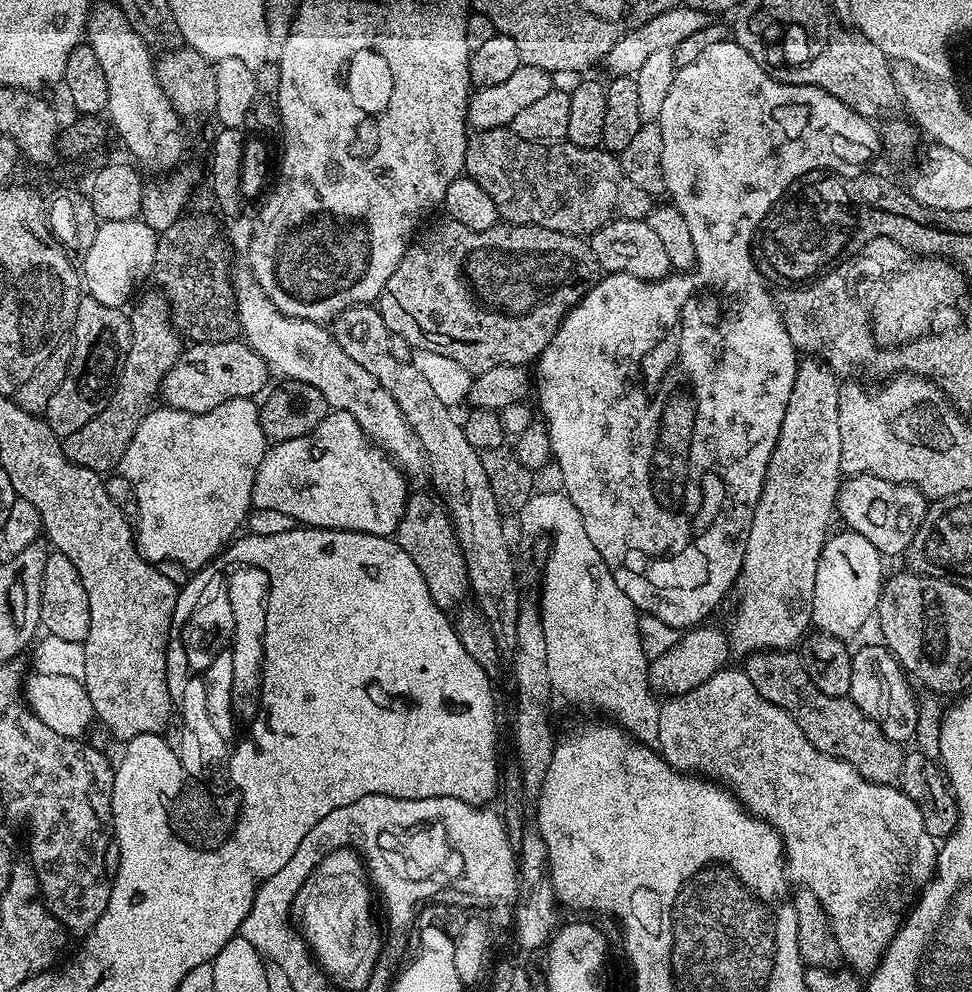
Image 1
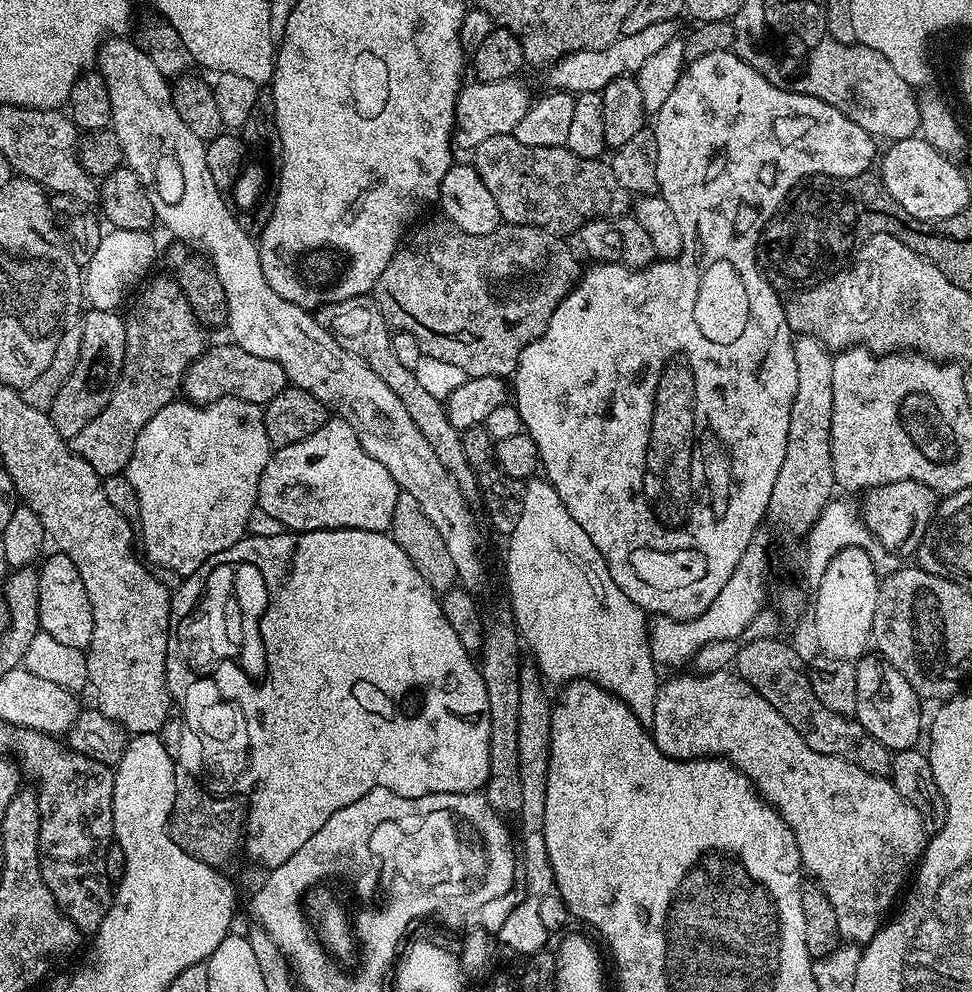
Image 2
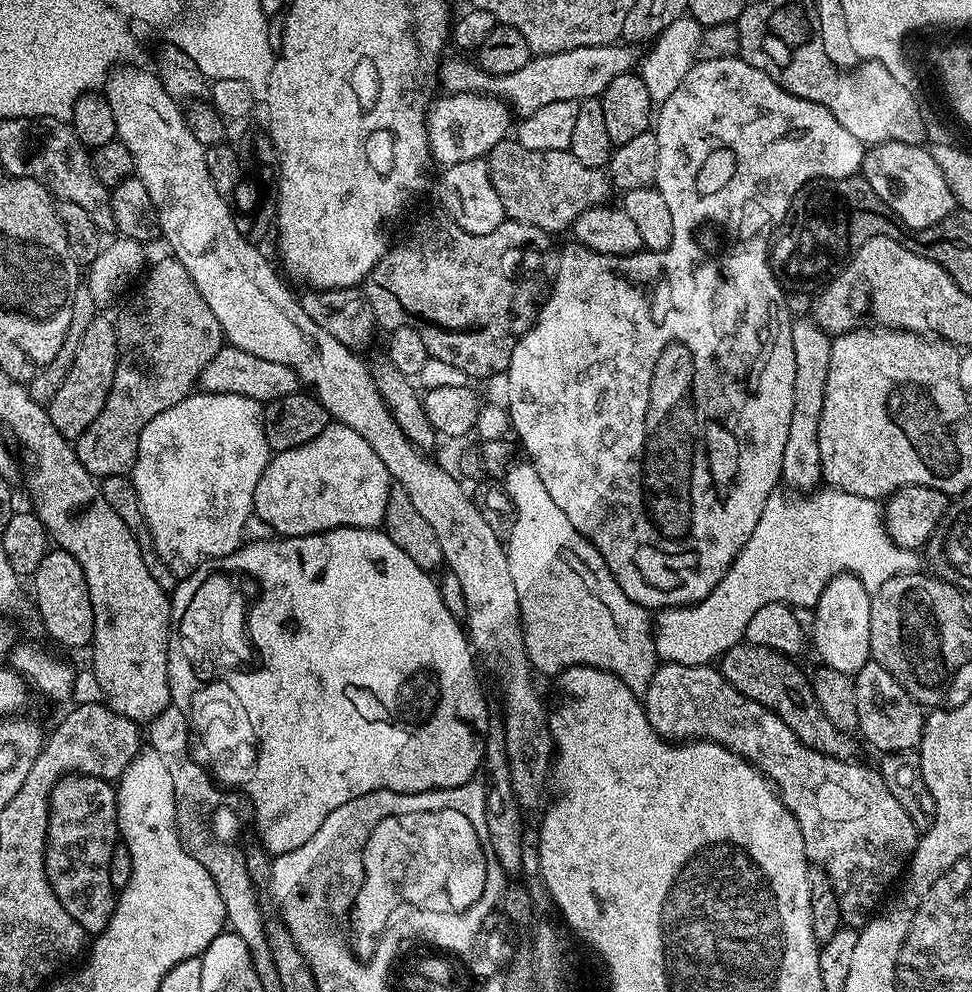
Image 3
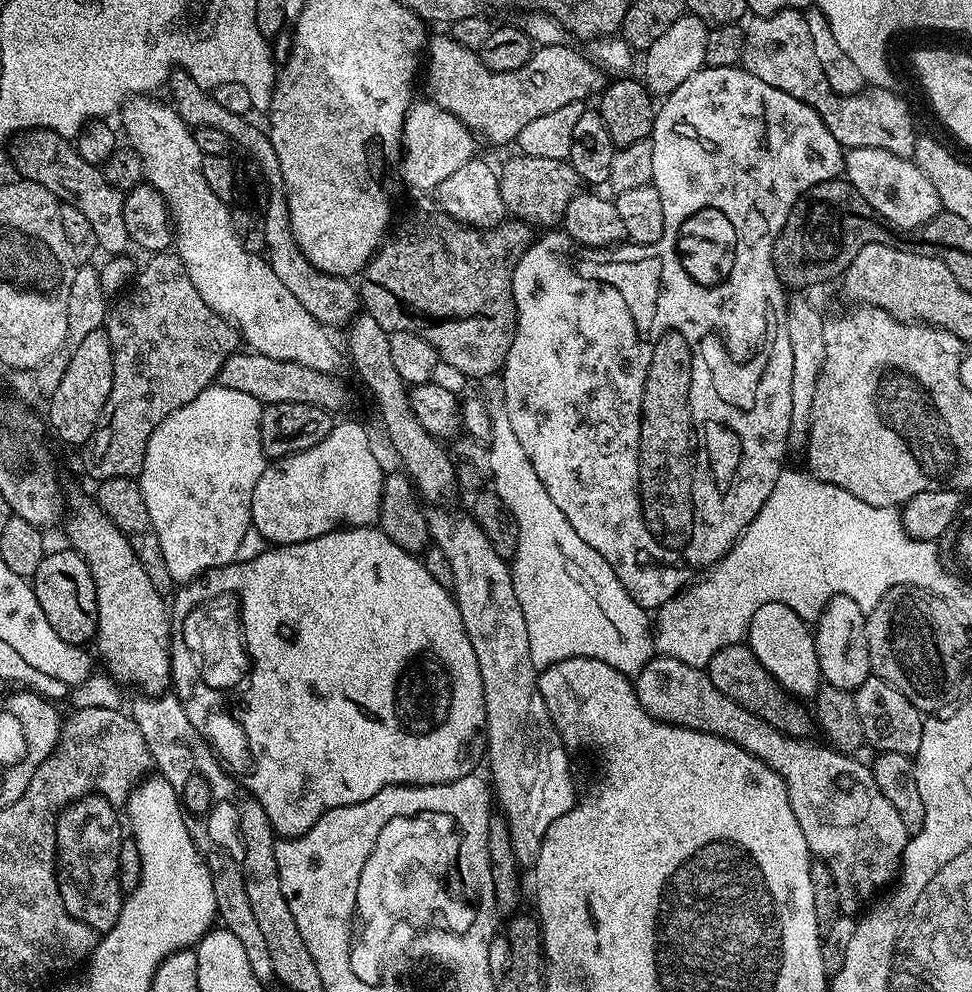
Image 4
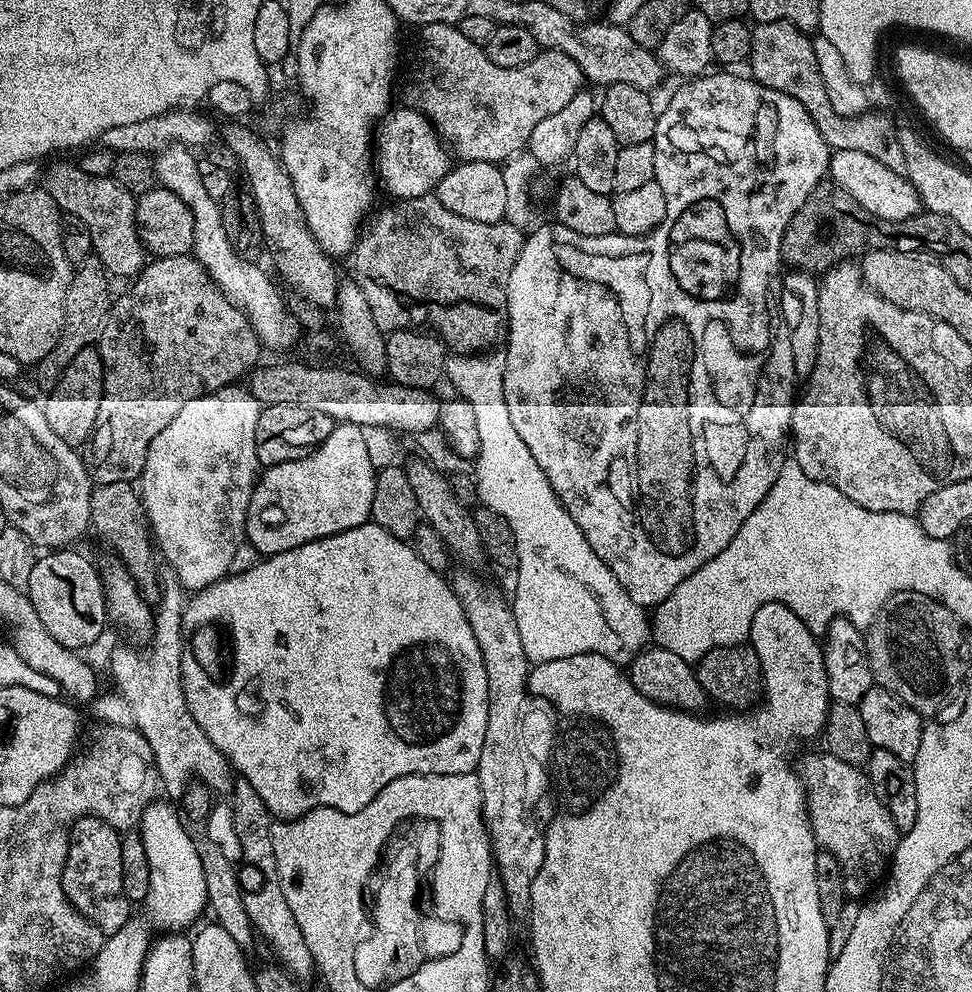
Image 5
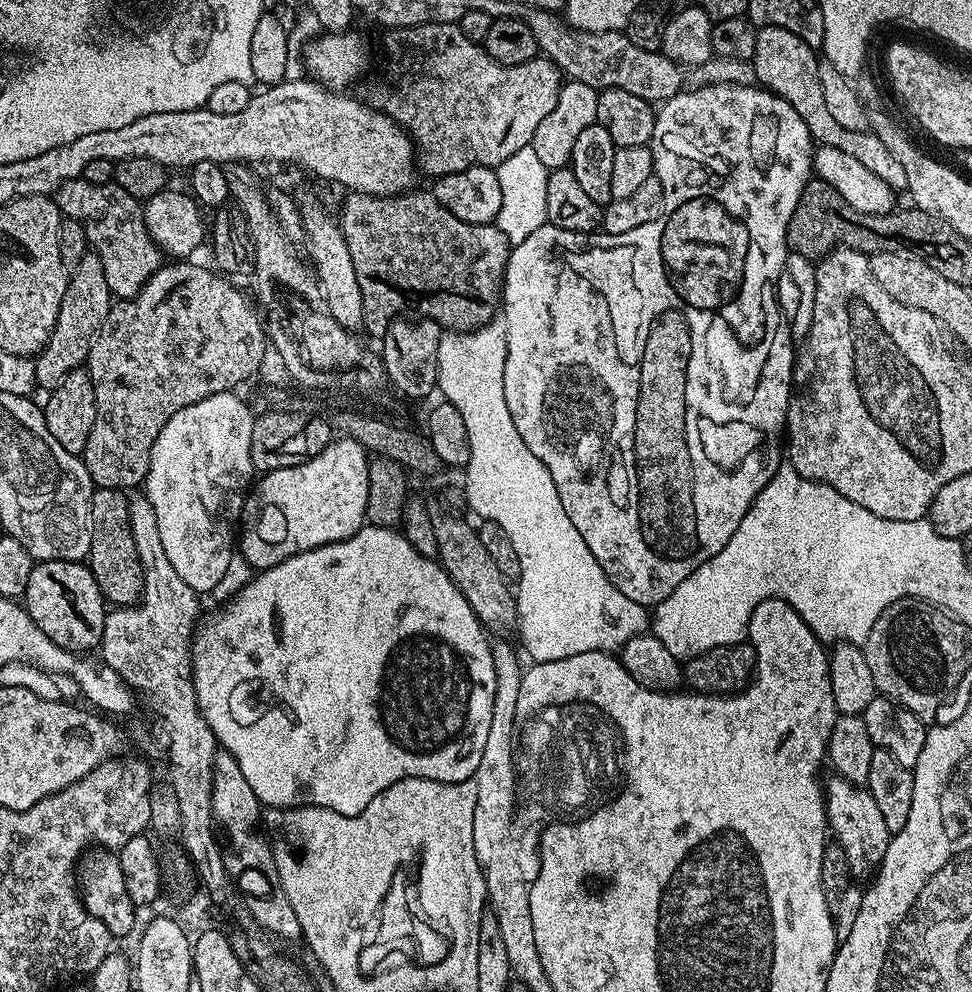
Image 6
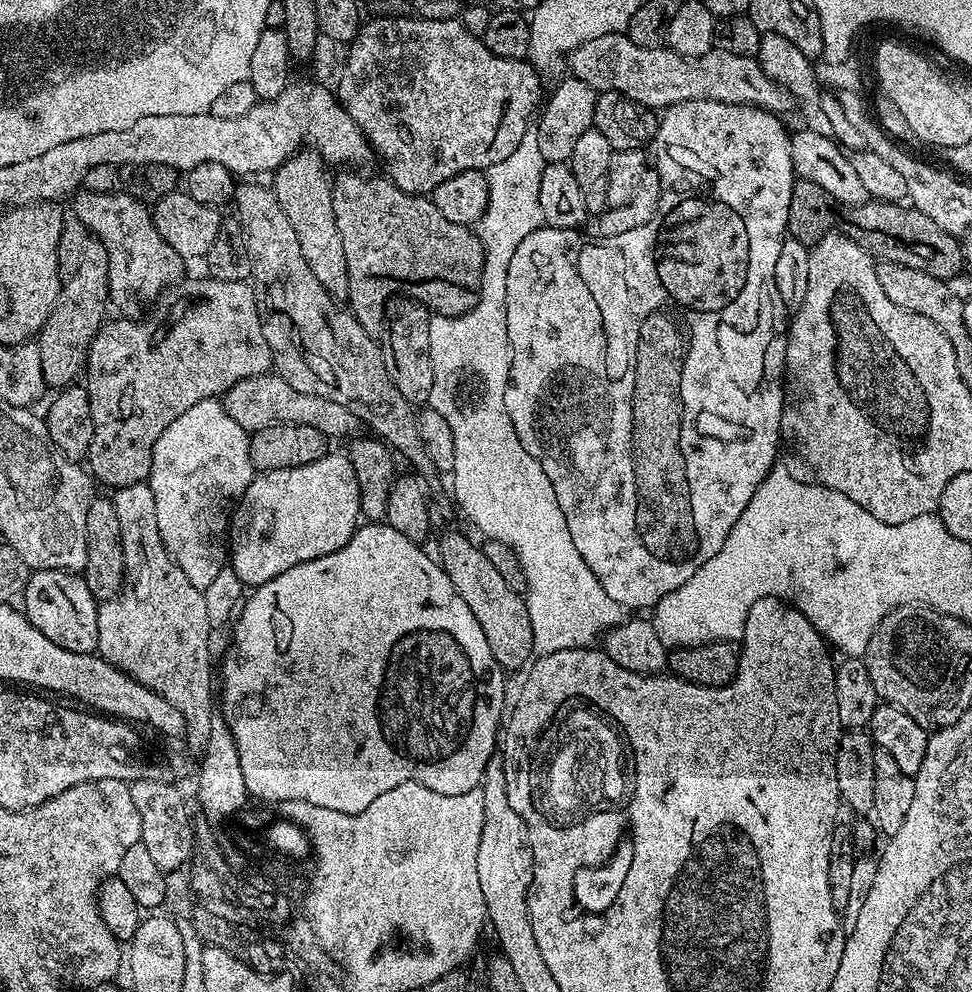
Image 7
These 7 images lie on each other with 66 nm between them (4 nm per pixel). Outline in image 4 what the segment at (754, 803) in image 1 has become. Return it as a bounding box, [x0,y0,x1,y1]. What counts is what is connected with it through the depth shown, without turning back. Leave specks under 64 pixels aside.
[634,655,910,913]

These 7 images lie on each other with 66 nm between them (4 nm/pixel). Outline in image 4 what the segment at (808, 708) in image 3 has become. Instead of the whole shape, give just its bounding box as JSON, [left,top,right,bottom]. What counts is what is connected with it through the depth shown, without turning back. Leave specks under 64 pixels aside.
[706,643,814,738]

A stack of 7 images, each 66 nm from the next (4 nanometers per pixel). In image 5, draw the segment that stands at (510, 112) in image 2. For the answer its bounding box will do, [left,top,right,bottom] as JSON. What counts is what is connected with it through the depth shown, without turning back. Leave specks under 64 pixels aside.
[374,106,450,200]

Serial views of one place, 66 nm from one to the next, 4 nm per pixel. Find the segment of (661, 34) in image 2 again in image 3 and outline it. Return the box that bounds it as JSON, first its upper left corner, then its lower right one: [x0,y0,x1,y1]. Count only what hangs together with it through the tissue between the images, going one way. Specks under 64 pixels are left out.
[439,42,638,118]

